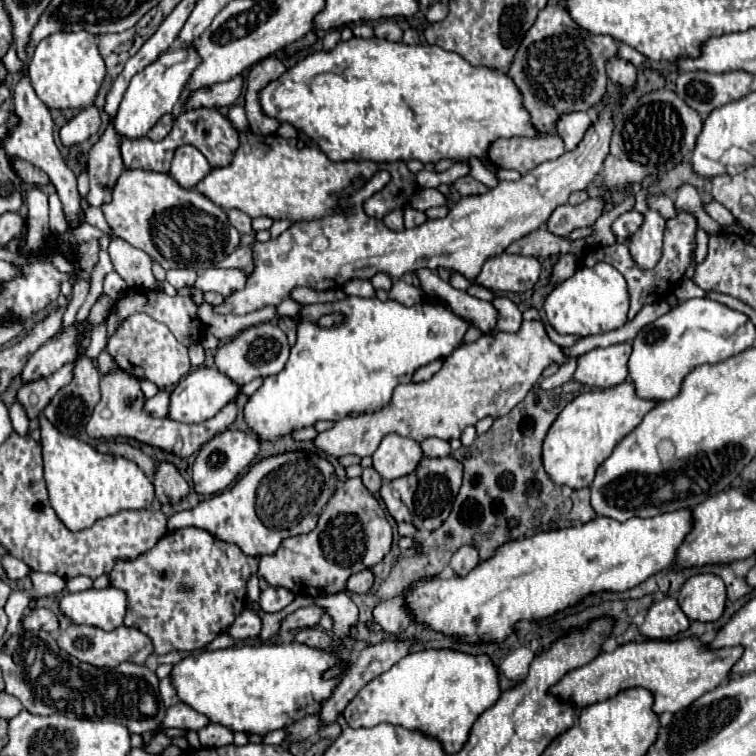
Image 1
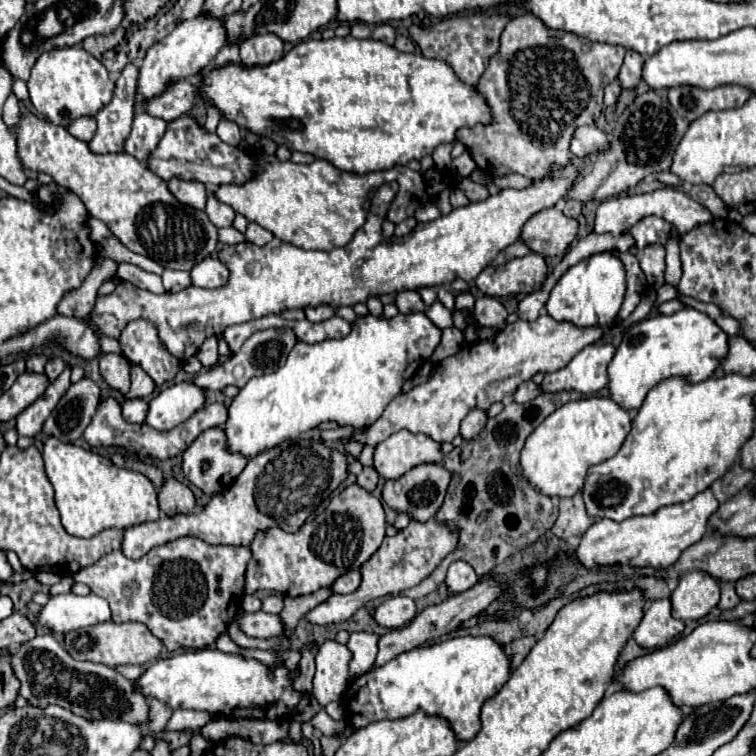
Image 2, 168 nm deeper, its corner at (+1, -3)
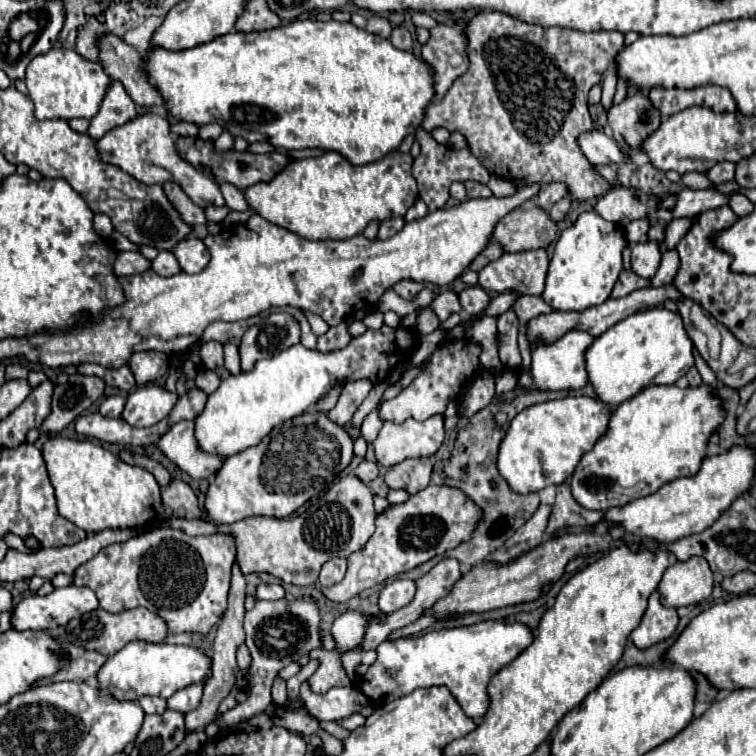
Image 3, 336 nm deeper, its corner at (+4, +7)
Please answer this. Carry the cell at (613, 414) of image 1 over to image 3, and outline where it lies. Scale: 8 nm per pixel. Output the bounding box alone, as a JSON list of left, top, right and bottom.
[496,396,610,494]

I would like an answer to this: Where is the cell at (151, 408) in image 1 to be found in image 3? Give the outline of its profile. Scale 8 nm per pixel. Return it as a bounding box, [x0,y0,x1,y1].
[98,396,126,418]

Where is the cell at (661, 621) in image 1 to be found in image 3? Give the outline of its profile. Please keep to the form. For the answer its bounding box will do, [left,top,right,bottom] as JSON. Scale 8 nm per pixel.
[630,592,678,650]

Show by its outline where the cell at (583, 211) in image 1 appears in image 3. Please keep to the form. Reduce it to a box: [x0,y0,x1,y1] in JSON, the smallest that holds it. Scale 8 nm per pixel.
[492,202,556,252]

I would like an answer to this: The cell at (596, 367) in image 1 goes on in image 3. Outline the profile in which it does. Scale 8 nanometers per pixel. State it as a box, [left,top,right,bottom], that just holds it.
[530,330,594,390]

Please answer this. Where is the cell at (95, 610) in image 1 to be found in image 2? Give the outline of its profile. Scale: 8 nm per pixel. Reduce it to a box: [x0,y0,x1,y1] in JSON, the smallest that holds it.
[39,594,111,632]

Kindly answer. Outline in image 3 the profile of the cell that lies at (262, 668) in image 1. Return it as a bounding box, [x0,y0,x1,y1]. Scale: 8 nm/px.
[96,640,212,700]

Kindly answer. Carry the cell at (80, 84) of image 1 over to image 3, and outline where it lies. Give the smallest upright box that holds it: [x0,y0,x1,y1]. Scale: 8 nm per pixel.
[26,48,110,118]

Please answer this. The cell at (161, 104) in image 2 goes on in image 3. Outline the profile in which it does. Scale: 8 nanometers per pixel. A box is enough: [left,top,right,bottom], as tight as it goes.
[98,34,162,106]

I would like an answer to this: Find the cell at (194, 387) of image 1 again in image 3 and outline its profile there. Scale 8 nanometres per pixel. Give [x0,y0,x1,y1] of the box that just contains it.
[120,384,178,426]

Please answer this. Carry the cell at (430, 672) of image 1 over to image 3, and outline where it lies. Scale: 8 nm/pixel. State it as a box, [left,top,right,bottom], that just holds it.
[358,620,534,720]

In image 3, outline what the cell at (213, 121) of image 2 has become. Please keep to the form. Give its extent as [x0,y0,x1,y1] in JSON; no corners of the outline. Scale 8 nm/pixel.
[170,122,198,138]

